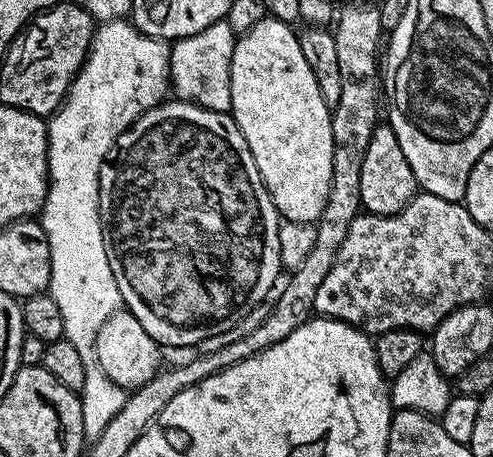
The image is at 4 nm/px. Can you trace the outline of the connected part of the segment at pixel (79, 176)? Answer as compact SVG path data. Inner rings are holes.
M108 20L100 23L95 29L95 37L91 39L91 49L87 52L87 60L83 69L75 76L67 99L47 124L47 197L43 203L41 223L49 238L49 254L51 255L51 286L49 294L57 302L61 310L61 318L65 318L63 335L66 340L77 346L77 354L81 354L81 362L85 362L85 386L81 393L83 402L83 434L84 437L100 436L113 422L113 418L125 406L128 393L108 378L95 363L95 339L101 326L110 316L120 311L123 299L117 290L117 278L113 278L113 270L109 270L109 258L105 250L103 227L99 217L99 171L111 153L111 147L117 142L119 135L129 128L137 117L164 103L171 86L171 44L147 36L134 24L127 20Z

